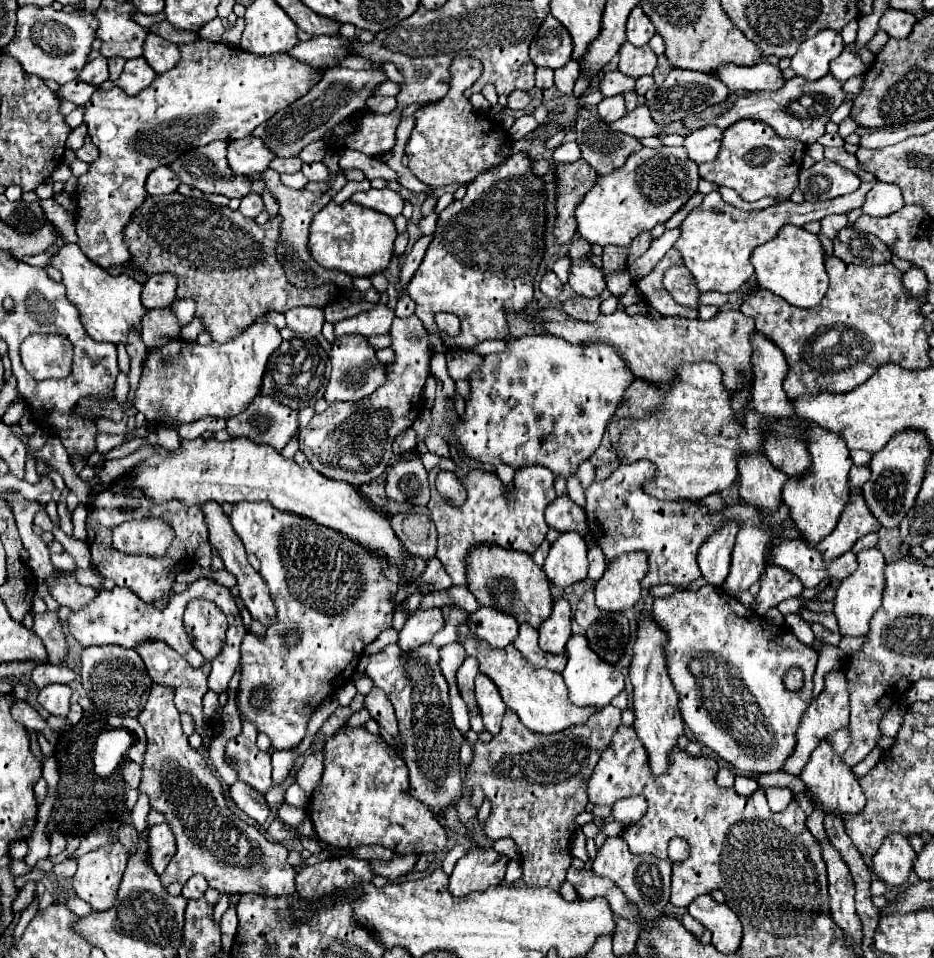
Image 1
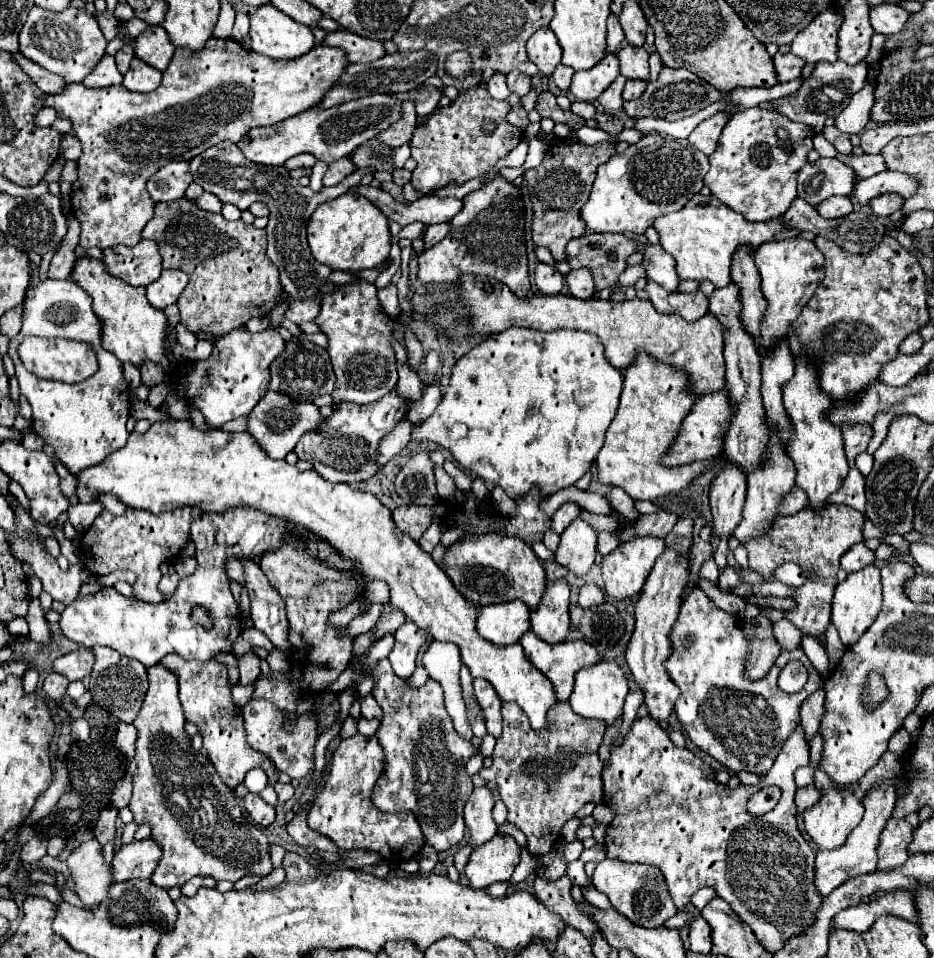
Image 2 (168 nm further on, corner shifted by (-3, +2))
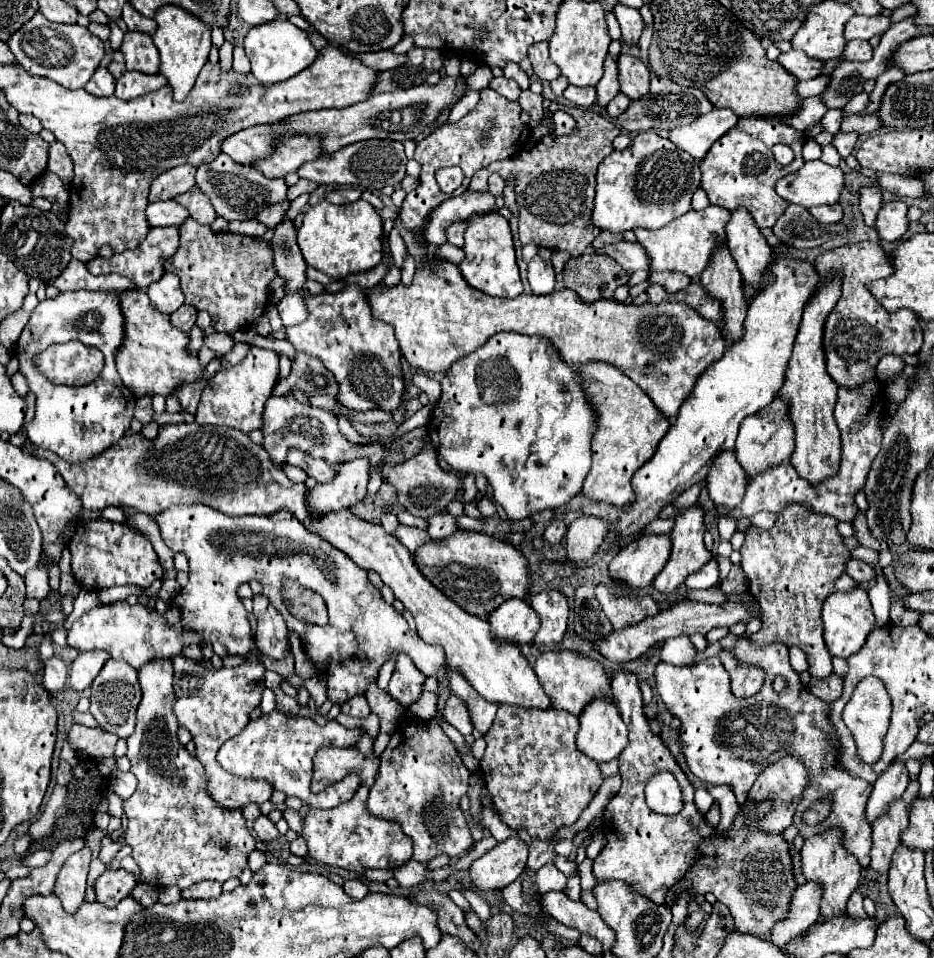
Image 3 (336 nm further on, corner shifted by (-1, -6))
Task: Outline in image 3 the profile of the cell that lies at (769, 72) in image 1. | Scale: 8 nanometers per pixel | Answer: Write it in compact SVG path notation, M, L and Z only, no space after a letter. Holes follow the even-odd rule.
M789 50L787 54L781 54L777 60L785 70L789 70L795 78L799 80L809 80L821 74L823 70L823 62L809 58L805 52L801 50Z

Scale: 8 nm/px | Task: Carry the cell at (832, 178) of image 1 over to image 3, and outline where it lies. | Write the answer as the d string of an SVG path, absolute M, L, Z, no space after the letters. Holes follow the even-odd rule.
M813 160L805 162L797 172L791 172L777 180L775 192L791 204L811 208L821 204L835 204L839 200L843 184L845 176L841 168Z

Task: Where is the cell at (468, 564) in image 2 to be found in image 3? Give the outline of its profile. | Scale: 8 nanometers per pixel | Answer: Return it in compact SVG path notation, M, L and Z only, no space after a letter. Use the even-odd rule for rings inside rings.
M457 530L439 542L429 540L415 550L413 560L419 572L433 586L437 586L439 592L443 592L465 612L479 618L487 618L509 598L525 600L529 592L529 570L525 556L515 546L483 532Z

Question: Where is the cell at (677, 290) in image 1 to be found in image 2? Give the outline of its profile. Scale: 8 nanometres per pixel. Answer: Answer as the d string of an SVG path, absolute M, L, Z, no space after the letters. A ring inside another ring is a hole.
M651 244L645 248L643 264L647 268L647 278L655 280L659 286L663 286L669 292L679 290L679 274L675 266L675 258L667 254L659 244Z

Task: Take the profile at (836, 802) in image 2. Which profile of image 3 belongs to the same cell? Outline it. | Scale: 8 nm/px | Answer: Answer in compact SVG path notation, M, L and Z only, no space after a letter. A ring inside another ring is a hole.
M829 834L829 838L809 838L801 850L801 868L807 882L817 882L823 888L821 898L821 916L823 918L845 918L847 916L847 900L857 890L861 880L861 868L845 850L841 850L841 842Z

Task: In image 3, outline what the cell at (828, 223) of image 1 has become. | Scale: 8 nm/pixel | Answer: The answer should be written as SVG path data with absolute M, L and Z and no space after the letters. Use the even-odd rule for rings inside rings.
M829 204L829 206L815 206L809 208L809 214L819 220L821 224L833 224L843 218L843 208L839 204Z

